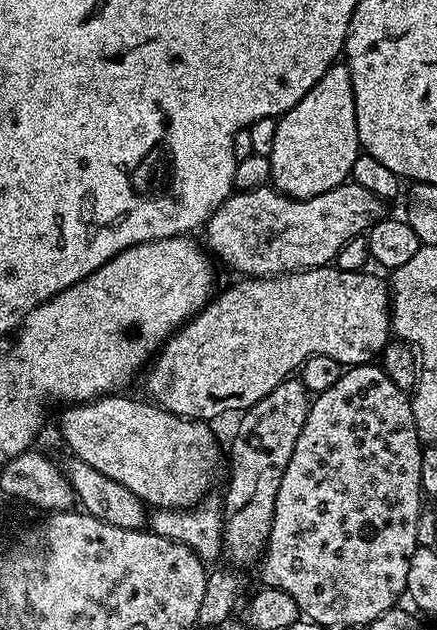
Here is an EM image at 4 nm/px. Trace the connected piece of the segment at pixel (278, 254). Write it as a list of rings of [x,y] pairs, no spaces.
[[[353,182],[338,184],[325,194],[313,198],[295,200],[274,187],[266,186],[249,189],[244,192],[232,191],[231,197],[207,219],[205,231],[205,248],[220,265],[232,268],[243,278],[266,278],[268,276],[285,276],[289,272],[303,272],[307,268],[325,268],[334,261],[335,255],[349,242],[349,238],[370,233],[378,220],[384,219],[385,201],[377,194],[369,194],[365,186]]]

